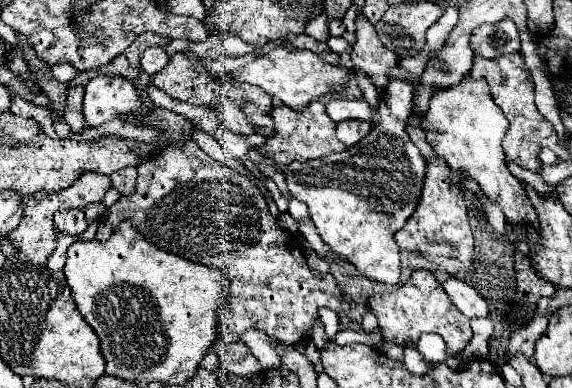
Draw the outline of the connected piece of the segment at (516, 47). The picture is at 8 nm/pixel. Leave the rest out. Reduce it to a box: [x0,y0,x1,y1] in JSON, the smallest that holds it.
[471,18,521,58]

